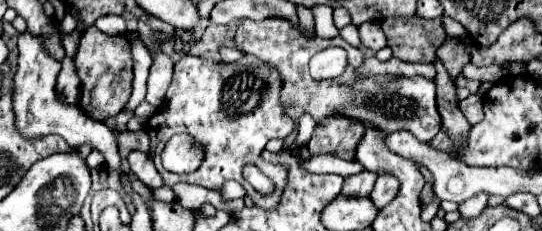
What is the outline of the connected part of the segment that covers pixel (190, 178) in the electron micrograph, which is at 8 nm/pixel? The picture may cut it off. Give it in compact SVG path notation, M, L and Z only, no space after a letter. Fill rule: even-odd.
M190 54L184 56L174 66L174 76L166 92L166 110L156 112L144 124L152 140L148 154L154 160L164 184L172 186L176 182L188 182L210 190L220 190L226 180L236 180L244 186L246 196L250 196L256 206L264 210L274 210L280 204L282 192L286 188L284 182L288 180L286 176L288 170L282 164L264 162L260 154L268 140L286 138L294 130L294 120L286 116L280 104L280 90L282 90L282 78L278 70L256 56L244 54L244 58L232 64L214 62L212 58L198 58ZM182 132L194 136L198 142L206 146L206 158L202 166L192 174L172 174L164 170L160 162L160 152L164 144L174 134ZM244 164L256 164L276 184L274 194L270 196L258 194L242 178Z

